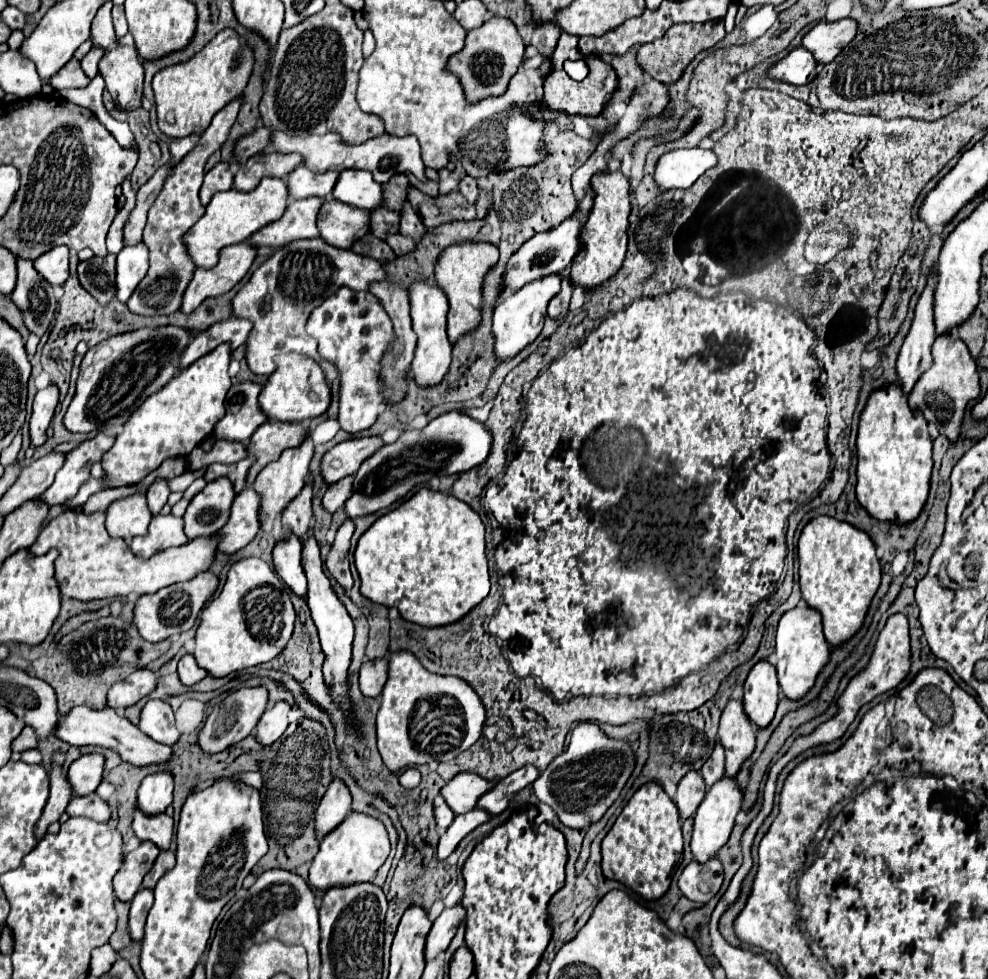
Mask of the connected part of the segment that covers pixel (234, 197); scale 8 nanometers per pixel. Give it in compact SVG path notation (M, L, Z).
M264 178L256 190L240 192L240 190L228 190L228 192L216 192L206 206L204 218L200 218L186 234L184 242L188 246L188 254L194 260L196 266L212 268L218 262L218 254L222 248L238 242L246 242L256 230L264 228L270 222L276 222L284 208L288 206L288 186L282 178Z

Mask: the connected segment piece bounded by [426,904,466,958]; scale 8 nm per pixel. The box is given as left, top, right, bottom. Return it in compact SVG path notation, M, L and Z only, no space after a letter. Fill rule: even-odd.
M454 904L452 908L446 908L434 922L428 940L426 940L426 958L442 952L448 948L448 944L452 942L460 922L464 920L466 910L462 904Z

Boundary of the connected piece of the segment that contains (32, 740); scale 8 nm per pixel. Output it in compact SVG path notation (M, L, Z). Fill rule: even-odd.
M26 726L26 728L20 732L20 736L12 742L12 750L14 750L14 752L24 752L24 750L36 748L36 744L38 744L36 734L32 732L32 728Z

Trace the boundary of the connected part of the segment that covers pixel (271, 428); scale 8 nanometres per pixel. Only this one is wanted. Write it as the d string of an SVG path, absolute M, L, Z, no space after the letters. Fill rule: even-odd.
M266 422L260 426L252 438L248 440L248 454L256 456L256 462L252 464L248 472L248 486L254 484L254 478L258 472L280 458L280 454L288 448L298 448L302 440L306 440L308 430L302 422Z

